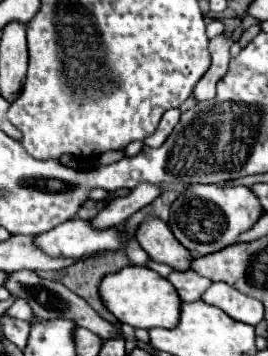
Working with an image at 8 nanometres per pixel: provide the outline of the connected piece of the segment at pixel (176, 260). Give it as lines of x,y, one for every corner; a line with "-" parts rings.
145,217
135,231
135,237
143,251
159,263
171,265
175,271
187,271
191,267
191,253
179,245
169,225
157,217

